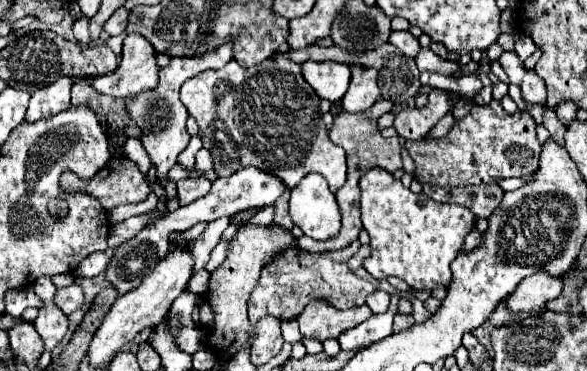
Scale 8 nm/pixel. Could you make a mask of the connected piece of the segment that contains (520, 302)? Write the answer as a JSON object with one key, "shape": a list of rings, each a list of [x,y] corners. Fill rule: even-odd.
{"shape":[[[539,271],[523,279],[517,289],[509,295],[507,305],[513,313],[535,313],[545,307],[547,301],[559,297],[563,281],[551,277],[547,271]]]}

